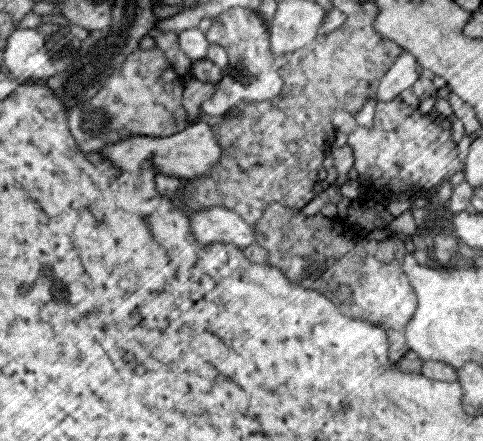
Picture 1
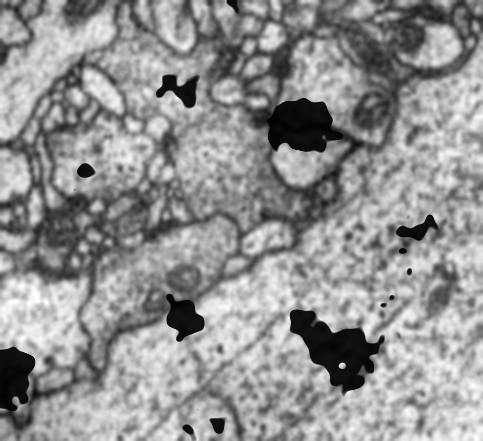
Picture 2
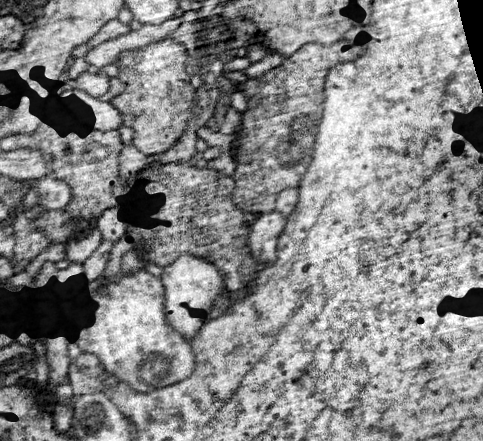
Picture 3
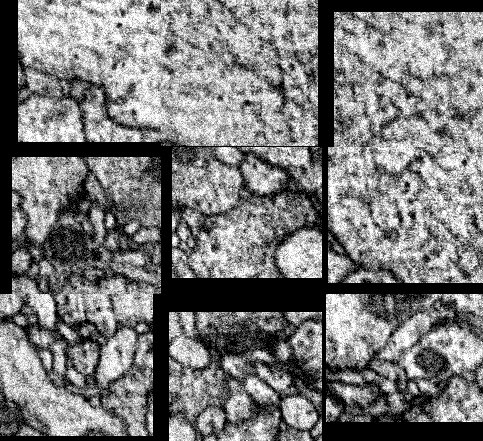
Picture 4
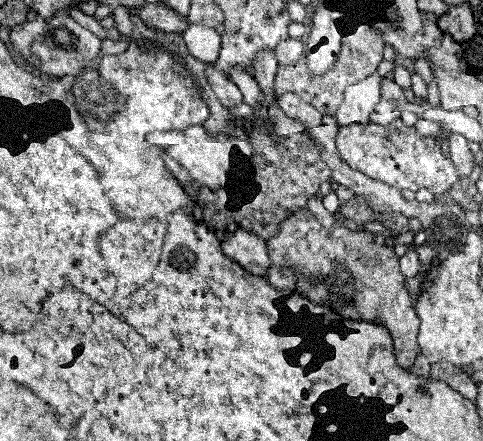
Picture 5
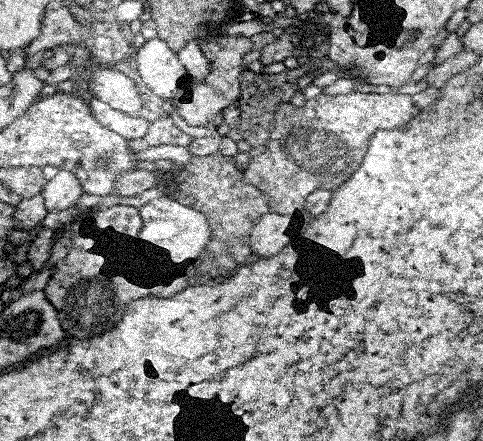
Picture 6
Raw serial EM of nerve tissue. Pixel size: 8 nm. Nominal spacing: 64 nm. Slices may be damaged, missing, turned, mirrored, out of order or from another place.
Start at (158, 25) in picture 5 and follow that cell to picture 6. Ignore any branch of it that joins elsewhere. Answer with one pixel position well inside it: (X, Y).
(29, 214)

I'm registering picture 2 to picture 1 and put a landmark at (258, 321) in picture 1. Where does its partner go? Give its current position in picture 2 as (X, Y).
(239, 330)

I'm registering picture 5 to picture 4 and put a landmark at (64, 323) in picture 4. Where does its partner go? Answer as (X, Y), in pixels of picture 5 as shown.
(440, 135)

